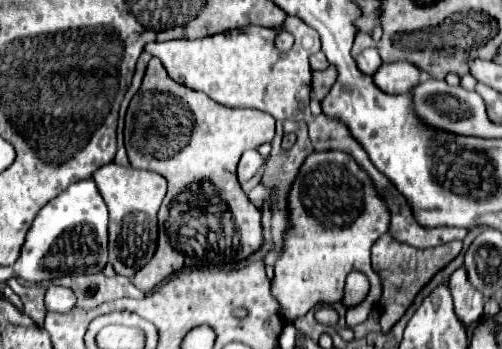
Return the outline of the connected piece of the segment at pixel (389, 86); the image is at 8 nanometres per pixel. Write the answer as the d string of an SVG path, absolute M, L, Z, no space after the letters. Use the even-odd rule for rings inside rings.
M401 60L401 62L383 64L373 78L375 78L375 84L383 92L405 94L417 86L417 82L421 78L421 70L415 64Z

